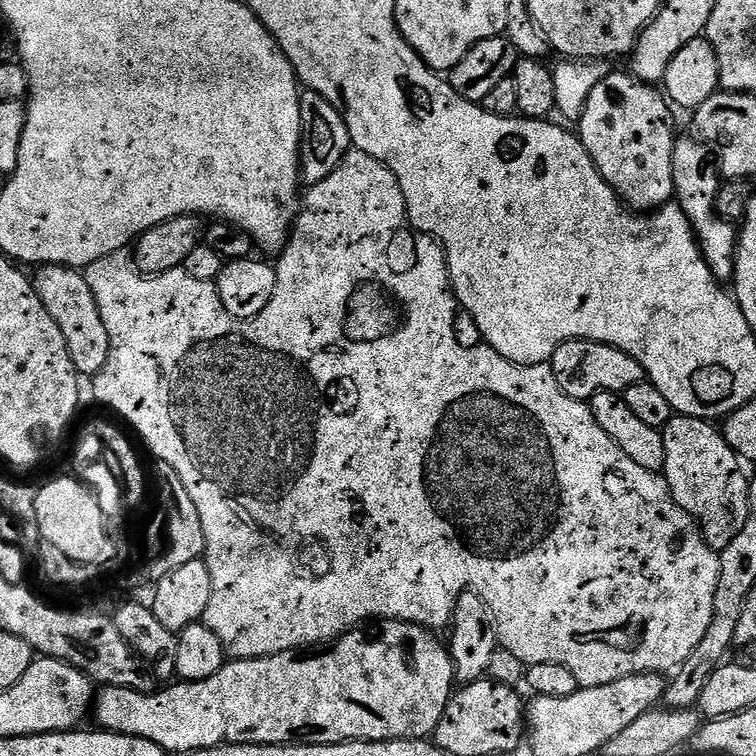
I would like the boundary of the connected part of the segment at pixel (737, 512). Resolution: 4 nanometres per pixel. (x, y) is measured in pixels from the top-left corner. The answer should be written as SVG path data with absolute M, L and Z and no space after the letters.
M676 414L662 431L666 442L662 475L674 502L692 516L710 547L723 550L746 526L750 480L744 477L745 465L715 423Z

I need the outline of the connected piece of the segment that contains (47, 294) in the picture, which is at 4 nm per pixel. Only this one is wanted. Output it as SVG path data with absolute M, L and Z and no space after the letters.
M45 264L37 267L35 272L36 276L31 277L32 288L42 306L46 306L46 314L50 314L58 330L62 330L62 338L66 338L66 350L70 350L70 362L74 362L81 377L96 377L110 356L110 334L106 334L106 322L102 322L98 314L94 290L90 290L83 271L68 268L64 264Z

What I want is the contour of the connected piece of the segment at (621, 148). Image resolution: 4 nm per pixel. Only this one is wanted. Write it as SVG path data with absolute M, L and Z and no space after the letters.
M612 70L591 91L578 121L580 141L586 146L598 174L602 174L629 209L641 214L673 203L676 195L674 150L677 137L672 136L671 111L659 87L642 82L631 71Z

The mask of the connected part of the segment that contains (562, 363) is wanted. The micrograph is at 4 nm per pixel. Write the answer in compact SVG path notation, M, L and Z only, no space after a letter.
M567 340L562 342L558 346L558 350L554 350L550 363L554 370L554 378L558 378L558 386L562 386L562 390L566 394L570 394L570 398L585 402L591 401L592 396L599 392L618 392L623 394L627 388L634 386L639 380L645 379L642 366L633 356L618 350L614 346L603 344L602 342L594 342L593 340Z

